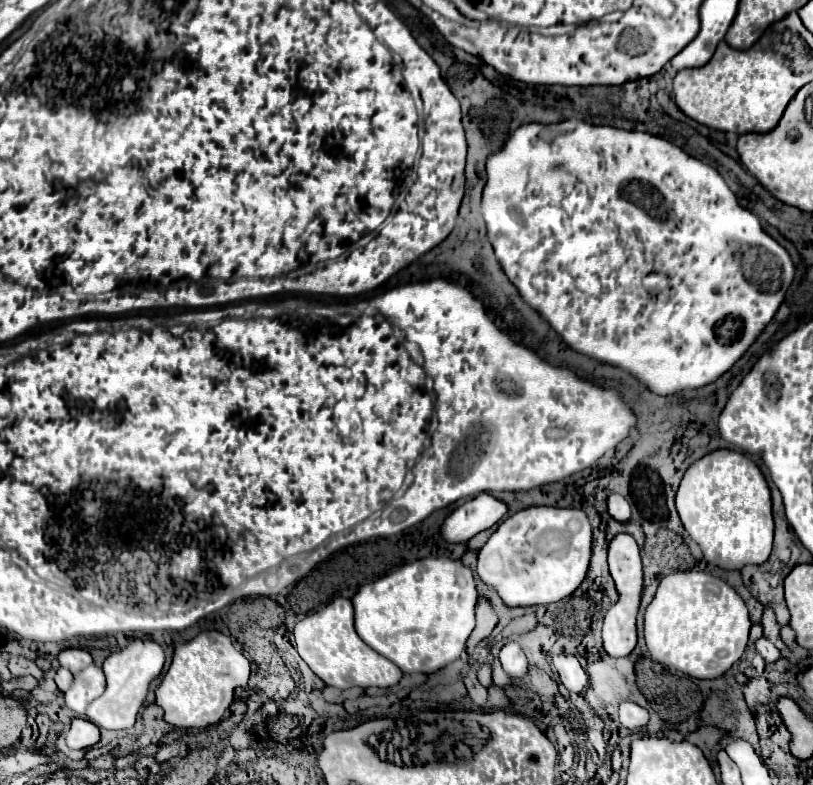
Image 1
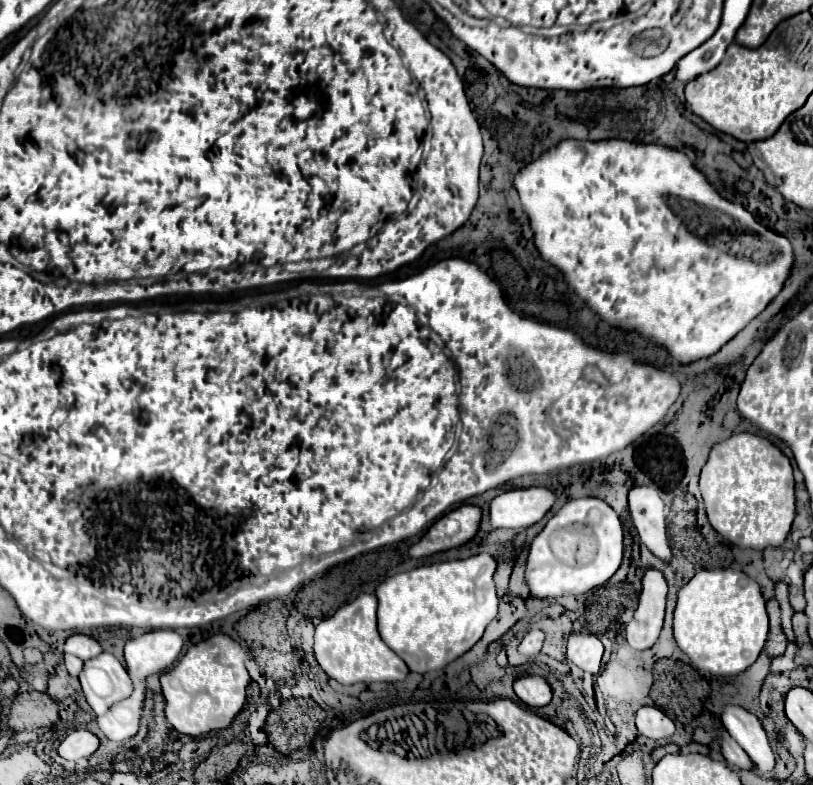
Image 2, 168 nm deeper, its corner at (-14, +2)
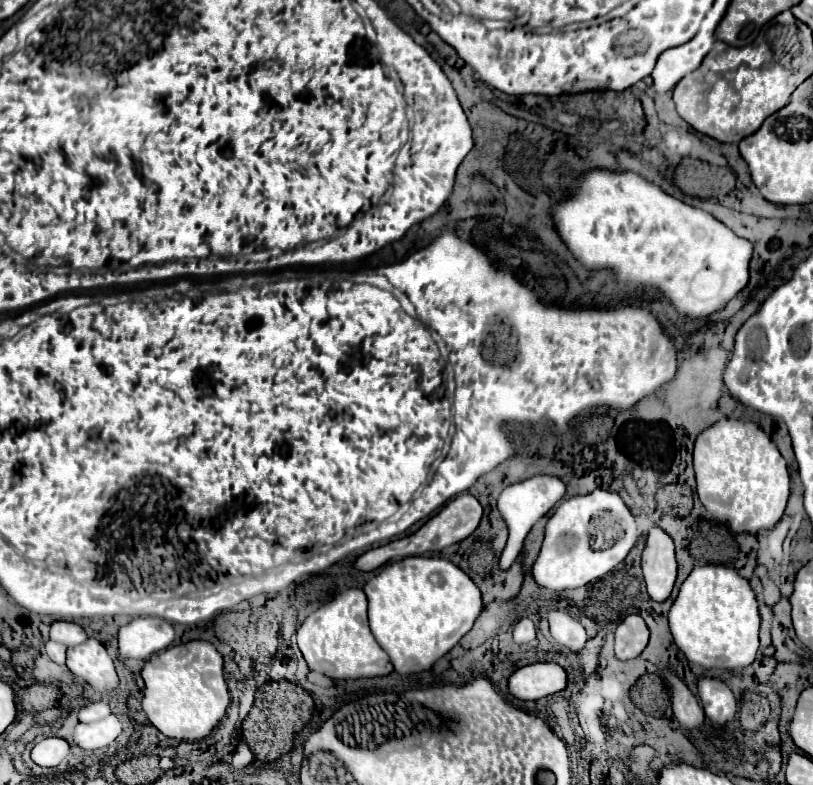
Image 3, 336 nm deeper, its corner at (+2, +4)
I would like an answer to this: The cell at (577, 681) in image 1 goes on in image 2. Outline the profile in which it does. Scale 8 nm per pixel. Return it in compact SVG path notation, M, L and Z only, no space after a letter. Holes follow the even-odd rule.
M570 635L568 637L566 659L586 673L592 673L592 675L598 673L602 653L604 653L604 647L600 639L596 639L594 635Z

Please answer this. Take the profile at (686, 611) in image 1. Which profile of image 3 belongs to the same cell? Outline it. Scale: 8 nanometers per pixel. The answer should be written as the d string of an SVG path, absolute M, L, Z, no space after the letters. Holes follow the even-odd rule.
M694 567L682 583L668 619L676 647L684 651L688 661L704 669L744 669L758 655L760 615L756 593L748 581L730 567Z

